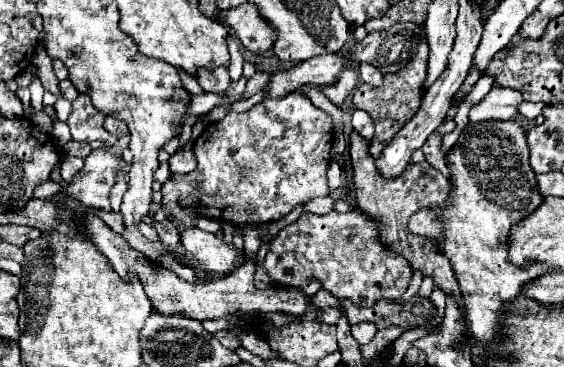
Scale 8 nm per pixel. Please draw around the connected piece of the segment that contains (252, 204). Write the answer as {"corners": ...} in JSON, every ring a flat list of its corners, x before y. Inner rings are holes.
{"corners":[[295,92,281,100,263,100,243,114,231,112,221,122,209,124,205,128,205,132,193,144,197,170,185,176,173,174,173,178,163,184,161,190,163,208,167,210,169,216,183,222,185,226,195,226,191,214,205,216,211,220,231,222,231,224,263,224,263,222,281,220,295,206,301,206,311,198,329,194,325,172,331,162,331,146,333,146,331,116,315,108,305,92],[193,182,199,182,201,186,193,188],[177,194,183,196,197,194,199,204,195,208,181,208,177,204]]}

